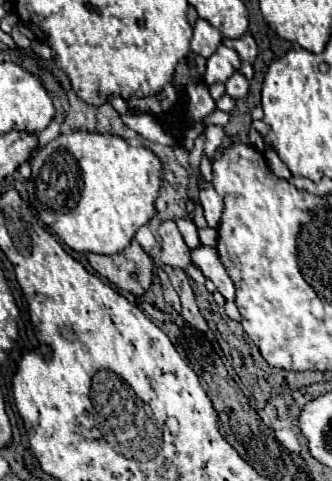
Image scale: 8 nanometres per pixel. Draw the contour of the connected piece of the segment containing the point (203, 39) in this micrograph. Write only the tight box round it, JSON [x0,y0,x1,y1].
[192,19,222,57]

